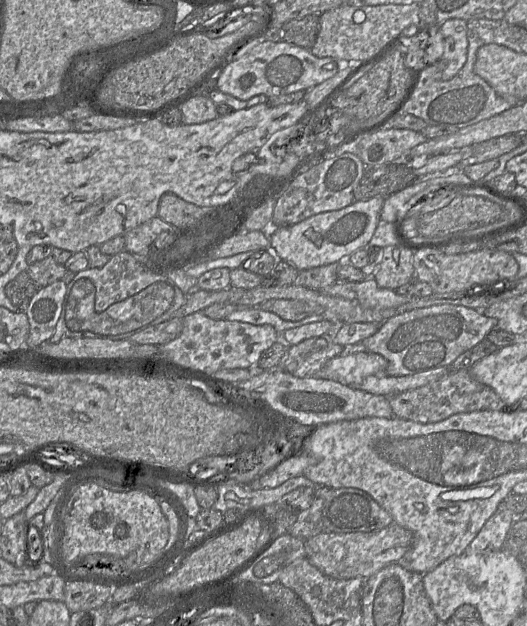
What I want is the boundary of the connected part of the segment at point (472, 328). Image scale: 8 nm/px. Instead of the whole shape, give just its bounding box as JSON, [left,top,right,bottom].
[362,304,497,376]

